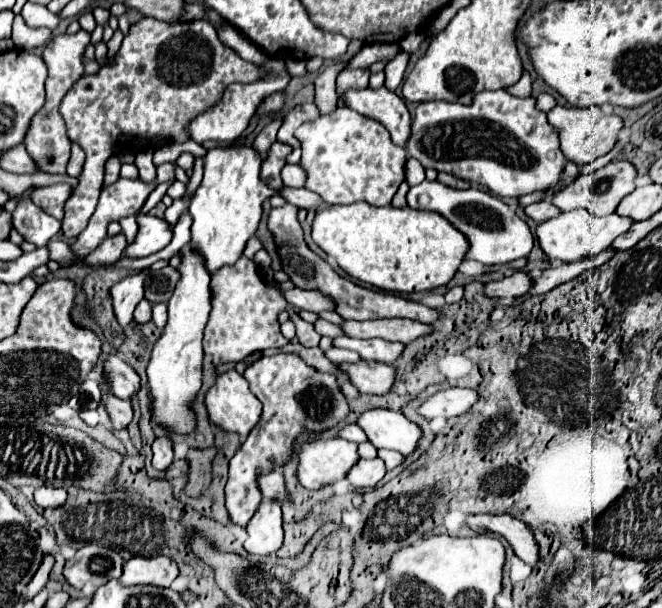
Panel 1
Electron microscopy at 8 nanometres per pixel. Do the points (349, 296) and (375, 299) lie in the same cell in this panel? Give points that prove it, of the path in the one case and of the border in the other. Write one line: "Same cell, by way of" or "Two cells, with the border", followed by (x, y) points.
Same cell, by way of (352, 293)

